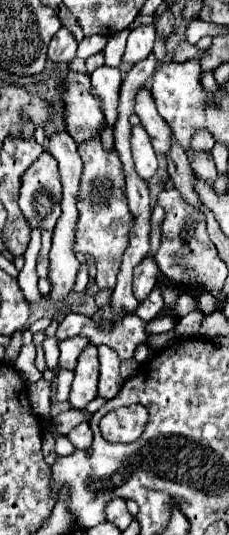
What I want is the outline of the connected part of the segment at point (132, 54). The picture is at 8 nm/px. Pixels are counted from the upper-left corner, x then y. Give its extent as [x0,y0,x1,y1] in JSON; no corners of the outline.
[123,26,155,66]

